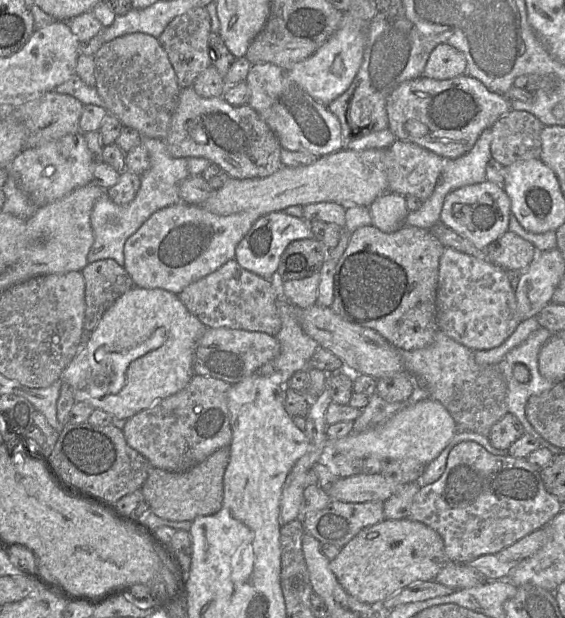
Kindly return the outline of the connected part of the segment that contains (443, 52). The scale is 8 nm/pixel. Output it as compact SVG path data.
M439 44L431 52L423 76L445 80L466 74L467 60L458 49L448 44Z

